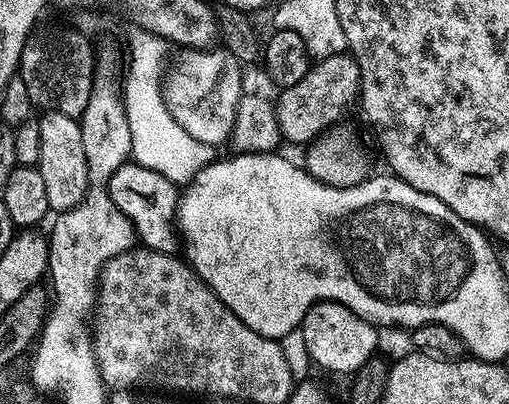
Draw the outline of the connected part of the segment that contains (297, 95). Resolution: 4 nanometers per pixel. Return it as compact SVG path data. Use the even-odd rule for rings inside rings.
M349 52L337 53L323 61L314 61L308 75L304 75L300 83L292 83L292 87L277 94L279 97L274 105L274 114L283 142L291 141L294 145L306 147L323 136L333 126L330 124L345 111L346 104L353 97L355 100L359 96L361 83L360 66Z

